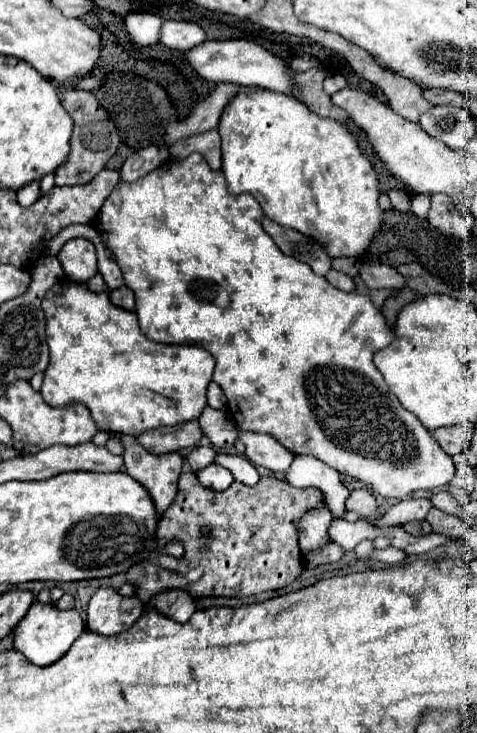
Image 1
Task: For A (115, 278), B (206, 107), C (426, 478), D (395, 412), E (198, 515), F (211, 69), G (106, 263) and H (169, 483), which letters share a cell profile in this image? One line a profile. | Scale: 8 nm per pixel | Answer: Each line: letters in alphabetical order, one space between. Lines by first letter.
A G
B
C D
E
F
H

